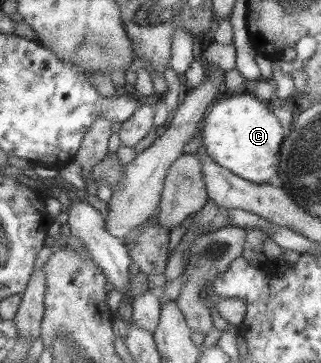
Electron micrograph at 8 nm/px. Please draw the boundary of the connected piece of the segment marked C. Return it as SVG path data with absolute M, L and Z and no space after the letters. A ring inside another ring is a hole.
M244 91L238 95L220 96L209 110L200 136L207 154L220 168L256 185L267 184L268 179L276 177L281 145L287 138L278 119L266 109L266 105Z

